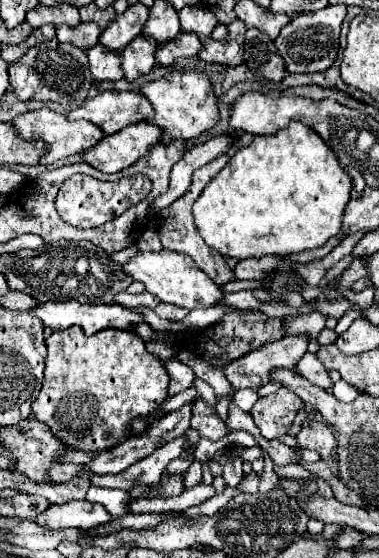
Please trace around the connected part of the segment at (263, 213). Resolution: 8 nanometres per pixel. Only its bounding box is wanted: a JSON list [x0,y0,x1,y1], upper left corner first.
[194,121,352,259]

